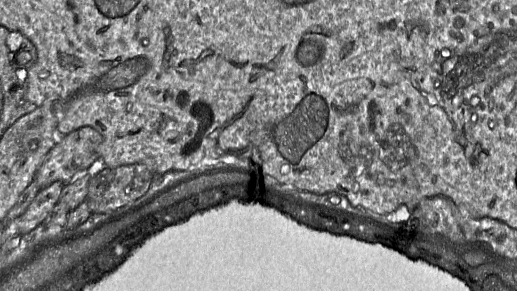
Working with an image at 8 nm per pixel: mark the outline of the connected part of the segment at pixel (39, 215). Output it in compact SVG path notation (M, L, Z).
M55 181L39 190L26 211L19 216L20 233L30 232L42 224L46 216L59 201L63 185L62 182Z

